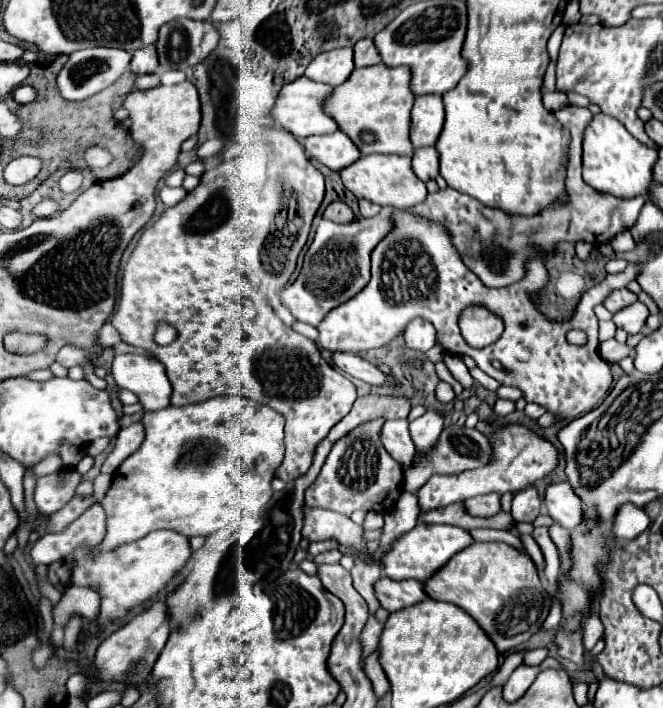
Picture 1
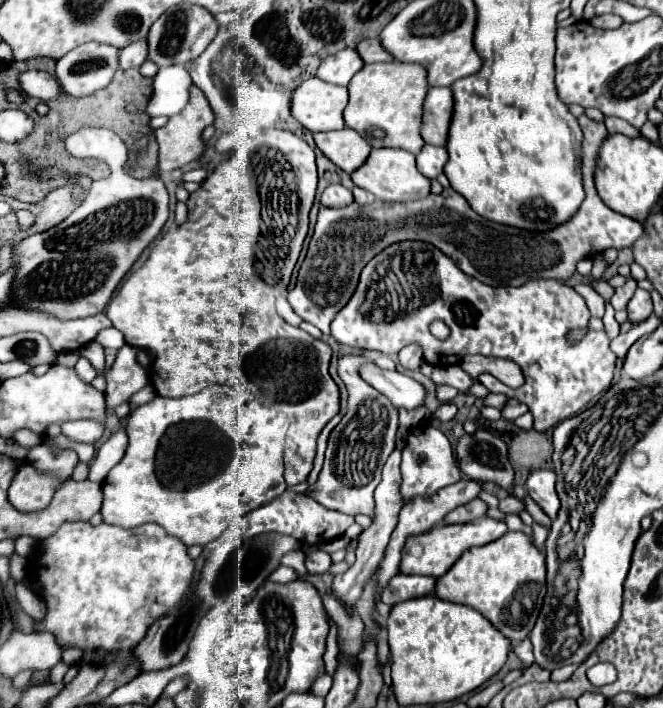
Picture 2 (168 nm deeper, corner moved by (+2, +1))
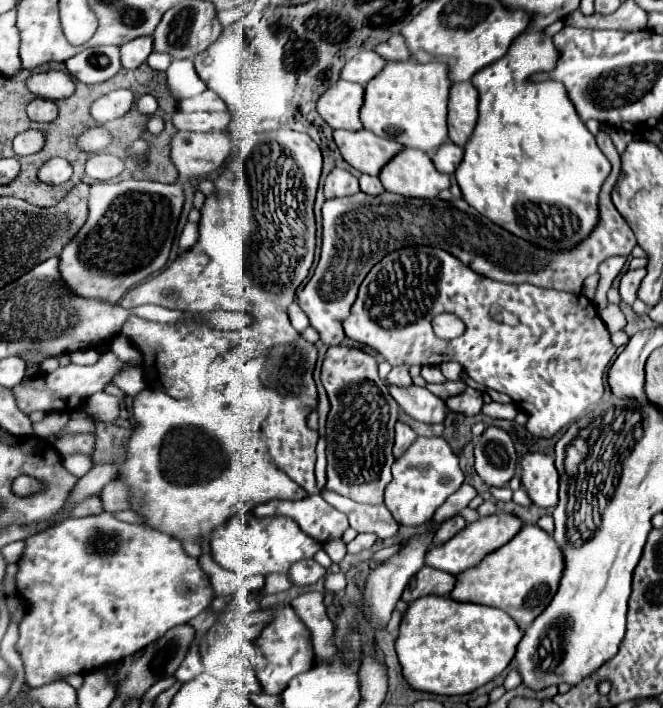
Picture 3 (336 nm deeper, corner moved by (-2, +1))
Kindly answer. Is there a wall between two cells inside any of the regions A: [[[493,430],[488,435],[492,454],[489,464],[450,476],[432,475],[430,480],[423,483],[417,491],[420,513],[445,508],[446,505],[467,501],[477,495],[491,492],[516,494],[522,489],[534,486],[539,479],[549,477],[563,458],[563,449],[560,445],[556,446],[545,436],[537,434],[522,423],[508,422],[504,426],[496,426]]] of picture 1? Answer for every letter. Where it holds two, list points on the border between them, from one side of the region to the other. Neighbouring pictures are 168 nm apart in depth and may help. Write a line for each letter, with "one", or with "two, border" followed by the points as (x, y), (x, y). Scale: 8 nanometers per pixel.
A: one

